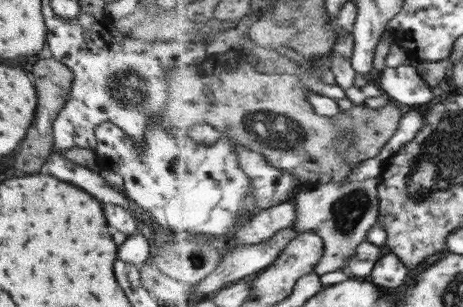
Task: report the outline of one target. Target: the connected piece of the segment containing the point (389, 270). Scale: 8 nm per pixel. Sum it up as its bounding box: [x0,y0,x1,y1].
[370,252,411,291]

